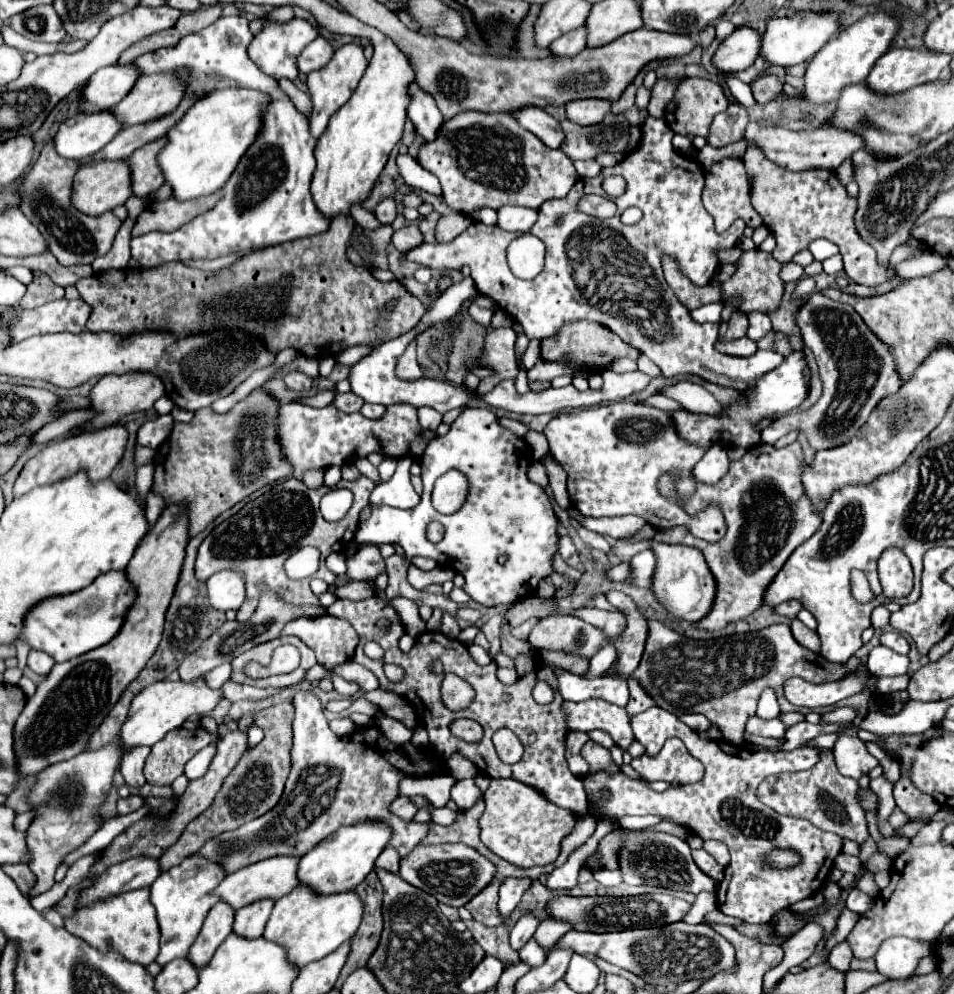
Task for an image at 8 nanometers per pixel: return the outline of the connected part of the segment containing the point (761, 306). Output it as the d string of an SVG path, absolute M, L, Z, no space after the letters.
M751 249L751 251L745 251L741 255L737 265L739 265L737 273L729 281L723 283L723 301L727 301L733 295L739 295L743 313L749 313L749 311L769 313L769 311L773 311L779 305L781 295L783 295L783 281L779 279L781 263L777 263L771 257L771 253L765 253L765 251L759 251L759 249Z

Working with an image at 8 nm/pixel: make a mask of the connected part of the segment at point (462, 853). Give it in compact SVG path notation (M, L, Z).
M443 843L443 845L415 847L409 853L409 857L401 861L399 875L413 887L429 891L439 903L445 903L451 907L463 907L469 899L481 893L481 889L485 889L489 881L495 879L497 867L487 857L481 857L481 853L469 845Z

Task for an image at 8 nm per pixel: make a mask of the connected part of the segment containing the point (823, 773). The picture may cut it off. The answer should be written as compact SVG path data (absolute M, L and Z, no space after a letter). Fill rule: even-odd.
M821 749L821 759L811 769L799 771L799 773L780 773L767 777L759 785L757 797L781 815L807 819L815 827L819 827L823 831L831 831L843 839L853 839L857 843L863 843L869 837L865 813L859 803L859 785L855 785L853 779L843 777L837 771L831 749Z

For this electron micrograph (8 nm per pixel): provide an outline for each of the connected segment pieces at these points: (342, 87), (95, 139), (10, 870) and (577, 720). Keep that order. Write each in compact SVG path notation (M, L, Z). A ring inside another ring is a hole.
M349 43L349 45L343 45L341 49L335 51L333 59L329 61L329 65L325 69L319 69L319 71L313 71L313 73L307 75L307 91L309 91L311 101L313 101L313 109L311 109L311 115L309 115L309 131L315 139L325 131L329 117L351 97L351 93L355 91L361 75L367 69L367 65L369 63L363 55L363 49Z
M111 111L95 113L95 115L81 115L67 119L57 135L55 135L55 153L65 159L81 161L101 147L107 145L109 139L117 135L121 129L119 121L111 115Z
M25 863L1 865L1 867L3 867L3 871L7 871L7 875L15 881L15 885L21 889L21 893L29 897L31 889L33 889L33 885L35 885L35 881L37 881L37 877L29 871L29 867L27 867Z
M595 697L578 703L564 701L561 709L565 713L567 727L573 731L607 731L613 737L615 745L619 745L623 751L627 751L629 745L635 741L627 711L607 703L605 699Z

